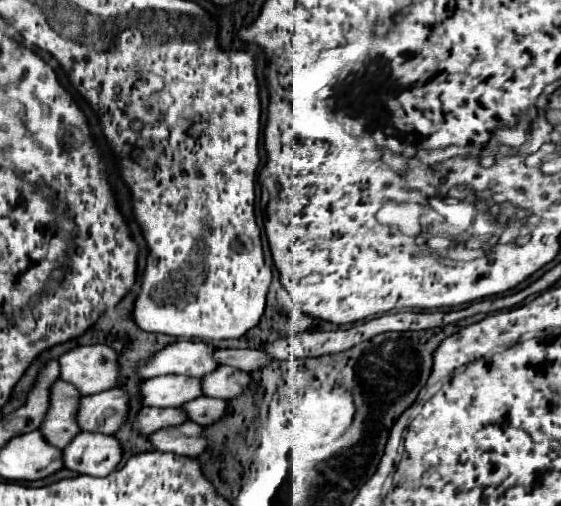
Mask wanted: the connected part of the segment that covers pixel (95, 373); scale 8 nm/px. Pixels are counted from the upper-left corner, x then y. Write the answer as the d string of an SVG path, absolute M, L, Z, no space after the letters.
M77 346L59 358L61 380L73 384L81 396L109 390L117 384L117 354L109 346Z

